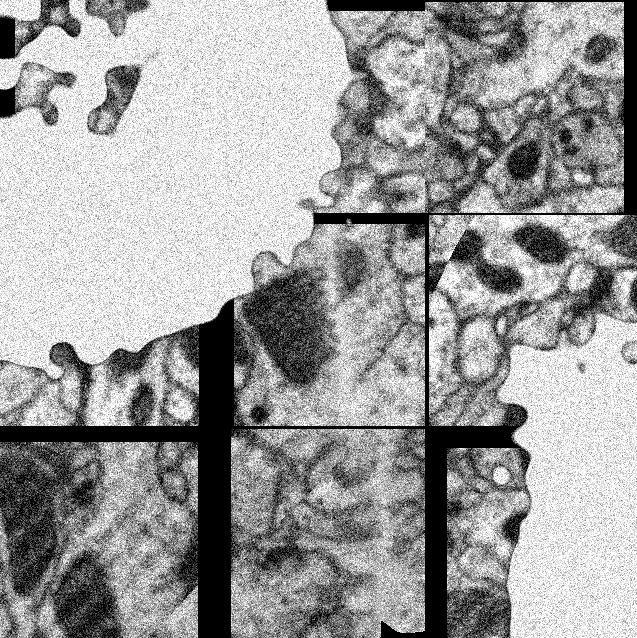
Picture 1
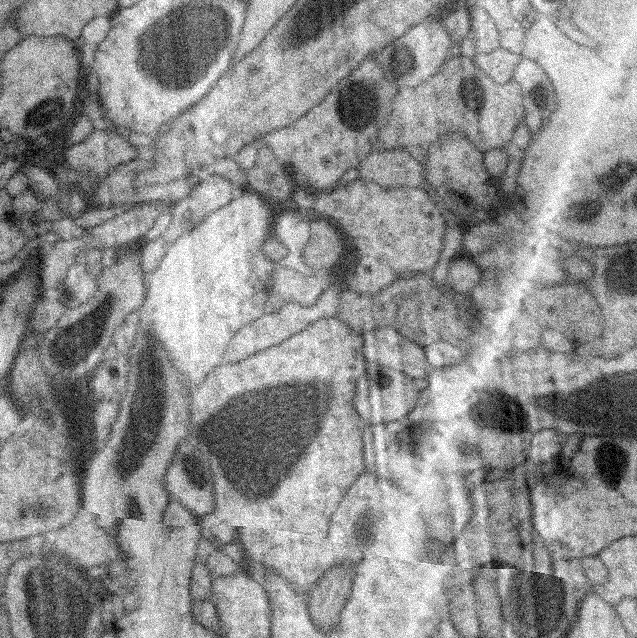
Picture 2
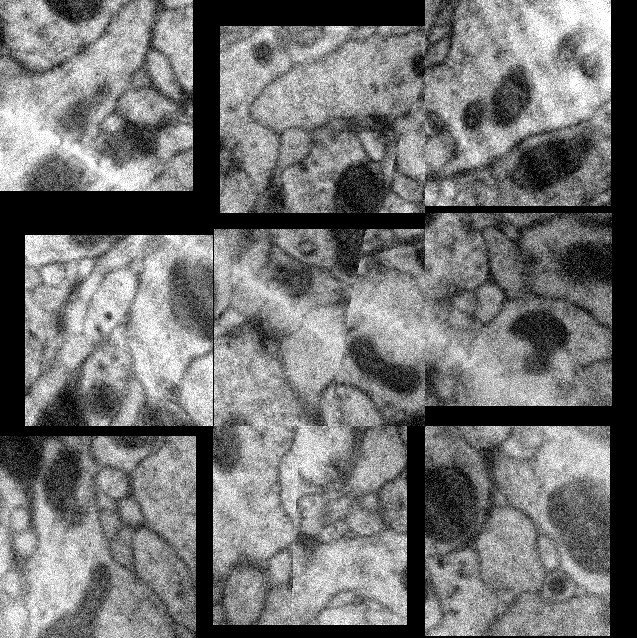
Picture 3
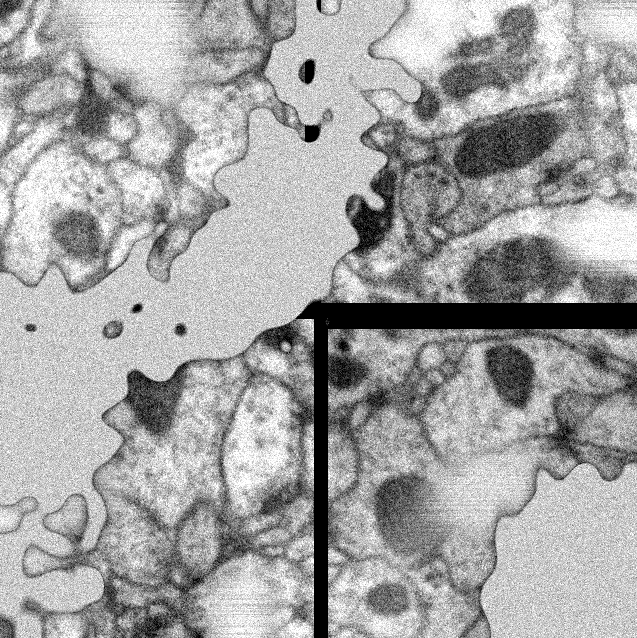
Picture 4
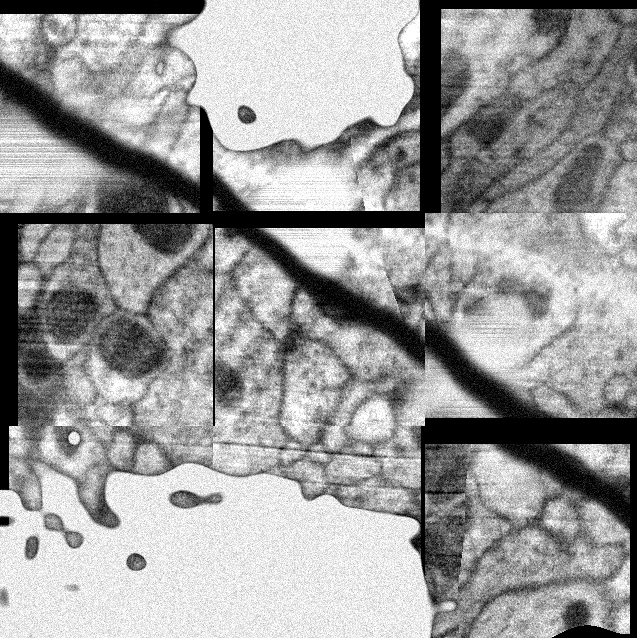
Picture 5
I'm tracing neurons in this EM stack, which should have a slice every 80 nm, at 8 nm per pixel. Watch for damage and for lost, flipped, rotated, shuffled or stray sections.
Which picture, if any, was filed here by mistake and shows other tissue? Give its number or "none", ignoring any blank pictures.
none

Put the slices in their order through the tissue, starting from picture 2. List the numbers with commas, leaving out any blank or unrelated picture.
2, 1, 4, 3, 5

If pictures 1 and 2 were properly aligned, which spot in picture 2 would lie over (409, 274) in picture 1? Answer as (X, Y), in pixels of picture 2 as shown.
(364, 424)

